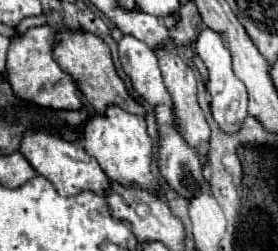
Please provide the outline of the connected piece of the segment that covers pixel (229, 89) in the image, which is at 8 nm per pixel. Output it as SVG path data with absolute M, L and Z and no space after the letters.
M204 27L198 33L198 39L196 39L194 49L200 55L200 59L204 61L206 69L208 69L206 89L210 91L210 97L212 97L210 107L212 107L214 119L218 121L218 125L222 127L222 131L226 131L226 133L238 131L240 125L242 125L242 121L248 115L248 93L246 93L246 87L242 85L242 81L232 71L232 55L230 55L230 49L226 49L226 45L222 41L222 35L220 33L214 33L214 29L210 29L210 27Z

